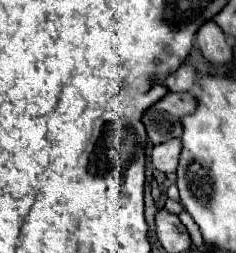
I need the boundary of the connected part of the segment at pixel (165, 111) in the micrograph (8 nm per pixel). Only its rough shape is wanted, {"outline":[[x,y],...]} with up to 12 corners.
{"outline":[[168,92],[142,116],[150,140],[180,138],[194,114],[192,92]]}

